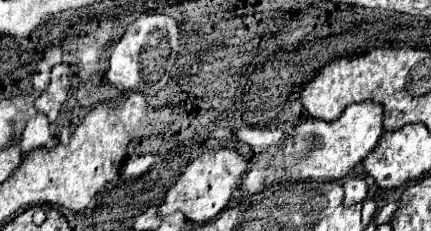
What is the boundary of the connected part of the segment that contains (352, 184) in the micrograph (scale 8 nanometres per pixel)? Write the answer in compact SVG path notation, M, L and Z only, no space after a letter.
M351 177L351 179L347 179L343 183L343 189L345 189L345 199L343 199L345 207L361 203L367 197L367 183L365 183L363 177Z

